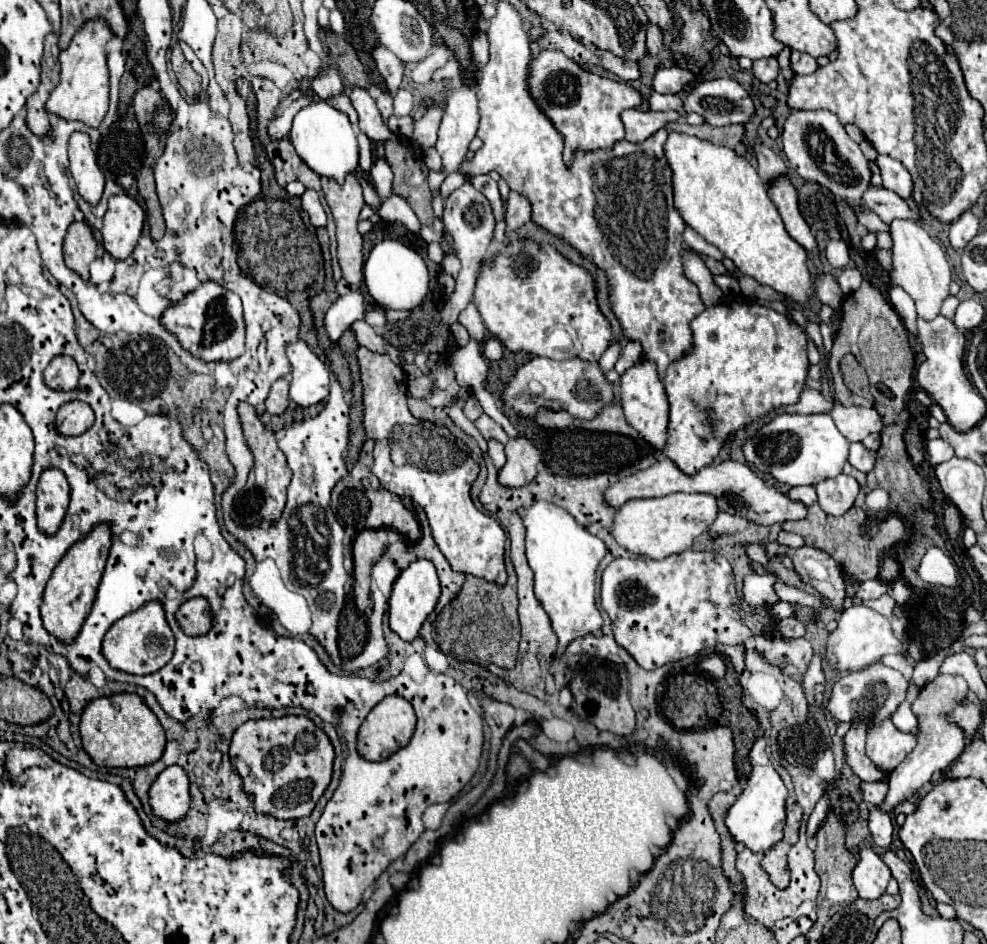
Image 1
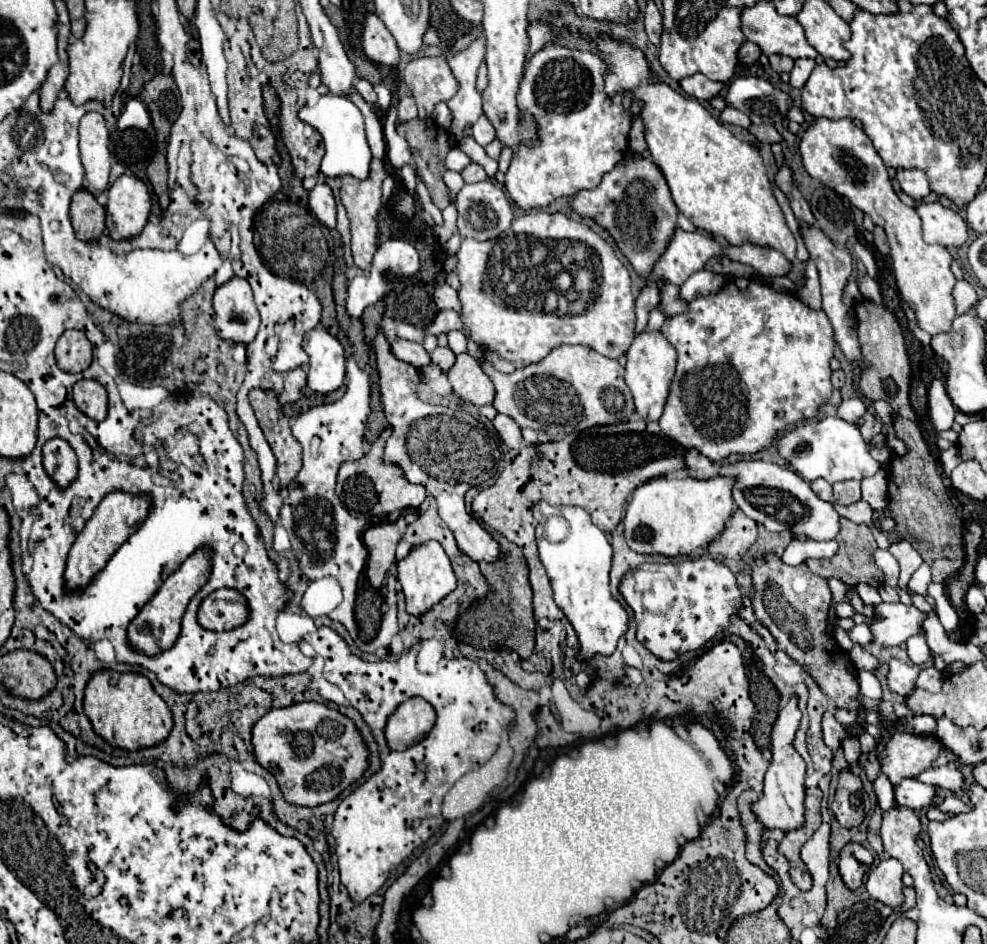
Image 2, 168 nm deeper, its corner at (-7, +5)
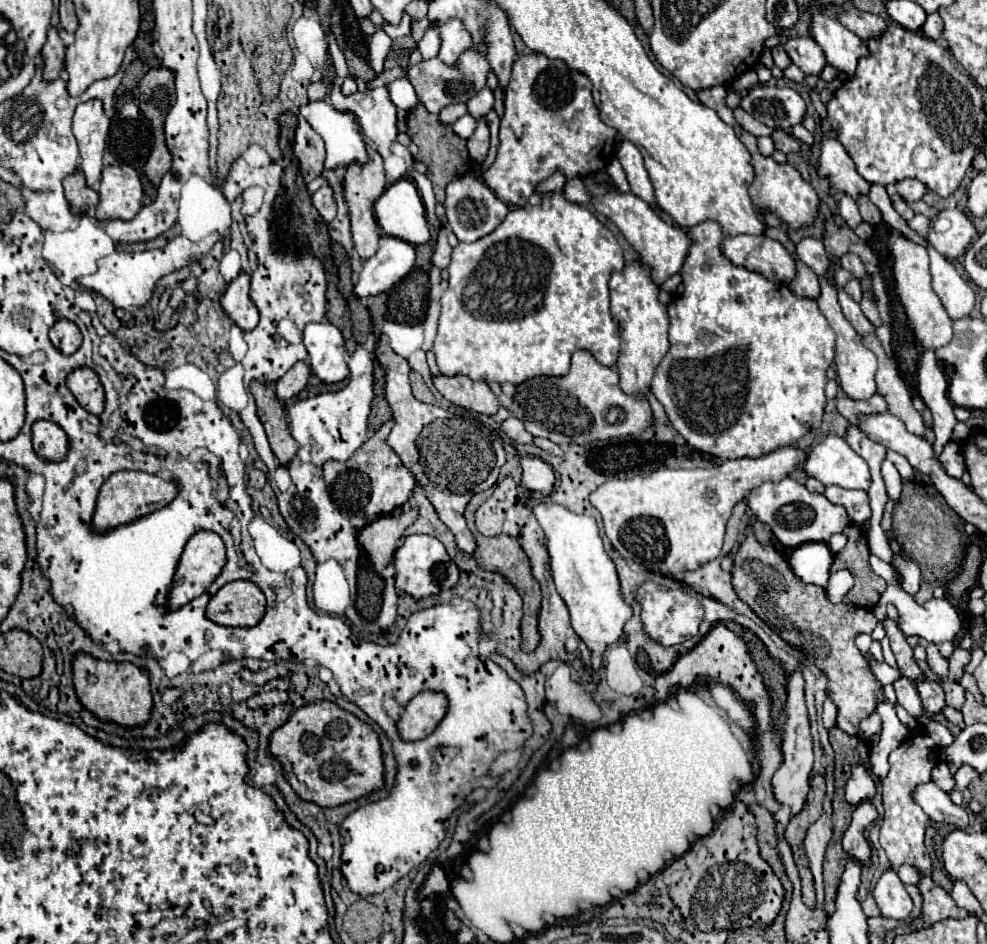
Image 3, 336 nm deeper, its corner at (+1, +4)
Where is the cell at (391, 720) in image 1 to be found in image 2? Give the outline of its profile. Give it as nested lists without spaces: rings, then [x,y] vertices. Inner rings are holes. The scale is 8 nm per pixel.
[[[423,698],[405,700],[389,718],[385,736],[391,750],[405,750],[417,740],[423,740],[433,728],[437,714]]]

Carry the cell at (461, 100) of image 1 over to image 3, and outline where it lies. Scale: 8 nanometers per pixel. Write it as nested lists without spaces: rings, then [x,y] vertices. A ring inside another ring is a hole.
[[[451,19],[439,29],[441,29],[441,39],[443,39],[441,49],[439,49],[439,59],[445,65],[455,67],[459,61],[459,55],[463,55],[467,49],[473,47],[473,37],[459,19]]]

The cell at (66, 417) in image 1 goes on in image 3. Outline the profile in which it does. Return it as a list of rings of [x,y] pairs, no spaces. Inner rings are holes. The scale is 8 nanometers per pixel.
[[[75,369],[67,377],[67,387],[77,399],[77,403],[91,415],[101,415],[105,407],[103,385],[91,369]]]

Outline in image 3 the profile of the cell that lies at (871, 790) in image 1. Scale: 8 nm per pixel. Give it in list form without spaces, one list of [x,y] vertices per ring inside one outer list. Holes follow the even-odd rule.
[[[933,783],[917,785],[911,791],[911,797],[917,805],[921,805],[925,815],[929,815],[933,821],[943,821],[943,823],[949,823],[949,825],[961,827],[961,829],[965,829],[969,825],[969,815],[965,811],[965,807],[955,805],[949,799],[949,795]]]

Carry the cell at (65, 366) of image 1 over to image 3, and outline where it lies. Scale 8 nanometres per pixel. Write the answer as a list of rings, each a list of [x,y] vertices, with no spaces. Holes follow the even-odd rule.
[[[59,319],[51,327],[49,339],[55,345],[55,349],[59,349],[63,355],[73,355],[81,347],[81,331],[77,329],[75,323],[67,319]]]

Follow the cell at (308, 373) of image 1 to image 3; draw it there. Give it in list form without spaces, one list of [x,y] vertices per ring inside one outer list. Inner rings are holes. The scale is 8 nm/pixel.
[[[309,323],[303,331],[311,371],[323,383],[337,383],[349,375],[341,331],[331,323]]]

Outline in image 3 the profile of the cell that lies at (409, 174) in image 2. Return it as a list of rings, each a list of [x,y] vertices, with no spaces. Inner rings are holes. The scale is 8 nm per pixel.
[[[333,77],[331,83],[329,83],[329,99],[331,99],[331,105],[333,107],[341,107],[341,111],[353,111],[357,117],[359,117],[359,123],[361,123],[361,133],[365,135],[367,141],[371,141],[377,151],[381,153],[383,159],[387,159],[391,155],[391,145],[395,141],[395,135],[397,135],[397,119],[395,119],[395,105],[389,97],[389,91],[387,87],[377,87],[369,92],[355,93],[355,95],[343,95],[341,93],[341,79],[339,77]]]

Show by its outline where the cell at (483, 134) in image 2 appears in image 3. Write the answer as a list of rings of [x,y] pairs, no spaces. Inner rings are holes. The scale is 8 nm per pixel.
[[[485,87],[473,99],[467,101],[467,111],[469,111],[469,115],[475,121],[479,121],[481,117],[485,117],[491,109],[493,109],[493,91],[489,87]]]

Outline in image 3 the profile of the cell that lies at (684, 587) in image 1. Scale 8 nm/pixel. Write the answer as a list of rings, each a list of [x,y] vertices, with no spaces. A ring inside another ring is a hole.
[[[645,581],[635,591],[635,599],[641,605],[641,623],[647,637],[655,643],[661,643],[663,647],[673,647],[679,643],[685,643],[687,639],[695,637],[699,633],[699,625],[703,621],[705,607],[701,601],[693,595],[687,595],[683,589],[663,589],[655,581]]]

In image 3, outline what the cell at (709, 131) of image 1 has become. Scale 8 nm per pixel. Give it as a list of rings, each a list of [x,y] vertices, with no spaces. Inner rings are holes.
[[[777,129],[777,131],[773,131],[773,135],[771,135],[771,139],[773,139],[773,143],[775,143],[775,149],[777,151],[783,151],[783,153],[797,153],[799,151],[799,143],[797,143],[797,139],[793,137],[793,135],[787,135],[785,131],[781,131],[781,129]]]

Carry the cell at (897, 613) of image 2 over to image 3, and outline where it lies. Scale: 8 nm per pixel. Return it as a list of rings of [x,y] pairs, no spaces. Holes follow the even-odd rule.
[[[871,555],[871,567],[877,575],[886,580],[887,587],[881,597],[890,597],[891,603],[897,607],[899,611],[899,619],[897,619],[897,627],[901,629],[901,633],[905,637],[911,637],[911,635],[917,635],[917,637],[923,637],[931,643],[943,643],[943,641],[953,641],[953,637],[961,631],[961,619],[959,619],[959,613],[955,611],[955,607],[947,601],[947,599],[931,599],[923,605],[919,605],[915,601],[913,595],[909,595],[907,591],[903,591],[895,579],[895,571],[889,563],[877,559],[875,555]],[[897,589],[897,591],[895,591]]]

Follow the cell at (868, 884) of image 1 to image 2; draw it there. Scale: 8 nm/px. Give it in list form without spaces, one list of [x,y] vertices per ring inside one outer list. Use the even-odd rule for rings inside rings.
[[[895,858],[881,860],[867,874],[865,888],[867,888],[871,898],[875,898],[875,900],[879,900],[891,908],[899,908],[905,900],[901,876],[903,876],[903,866],[899,860],[895,860]]]

